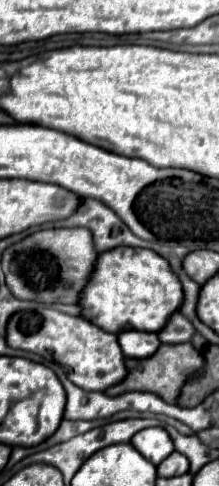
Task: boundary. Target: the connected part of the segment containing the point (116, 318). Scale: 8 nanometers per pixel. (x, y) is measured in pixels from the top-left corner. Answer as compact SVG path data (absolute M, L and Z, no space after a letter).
M124 246L98 254L98 262L78 298L82 316L106 332L158 332L166 326L170 314L178 310L182 302L182 286L162 256L146 248Z

